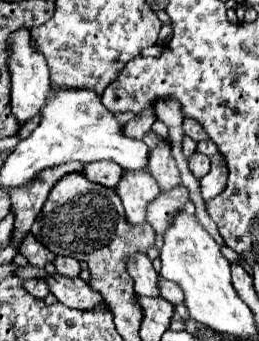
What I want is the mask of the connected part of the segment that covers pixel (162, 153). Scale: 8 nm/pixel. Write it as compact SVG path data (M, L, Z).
M160 141L150 153L150 173L160 183L162 191L170 191L180 185L180 171L174 157L170 155L170 145Z

